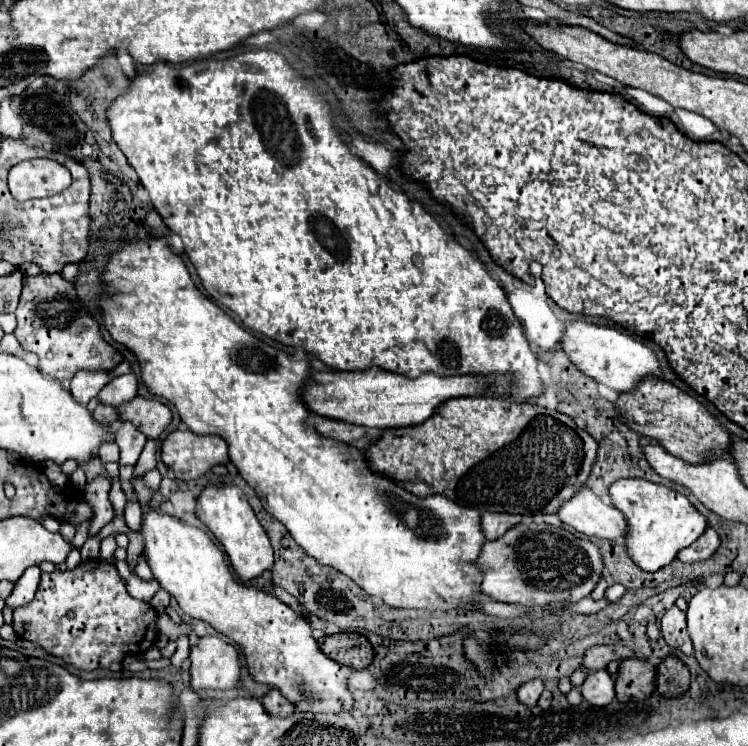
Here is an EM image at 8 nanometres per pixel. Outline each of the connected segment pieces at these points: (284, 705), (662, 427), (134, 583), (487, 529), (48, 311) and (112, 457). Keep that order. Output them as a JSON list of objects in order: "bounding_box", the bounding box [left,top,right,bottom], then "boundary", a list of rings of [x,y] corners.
[{"bounding_box":[260,690,294,716],"boundary":[[[270,690],[260,702],[262,702],[264,710],[266,710],[270,716],[292,716],[292,714],[294,714],[292,704],[288,704],[288,702],[280,696],[280,692],[276,692],[276,690]]]},{"bounding_box":[616,376,732,464],"boundary":[[[646,376],[632,392],[624,392],[616,400],[618,412],[626,412],[634,418],[630,428],[634,428],[642,436],[650,436],[658,440],[662,448],[672,452],[674,456],[698,464],[708,458],[712,452],[726,452],[730,448],[732,436],[720,422],[706,410],[704,404],[696,402],[692,396],[672,386],[670,382],[654,376]]]},{"bounding_box":[116,562,160,602],"boundary":[[[116,562],[116,568],[118,568],[120,578],[126,582],[128,594],[130,594],[132,598],[150,602],[152,596],[160,590],[160,584],[158,584],[154,578],[152,578],[152,580],[142,580],[136,572],[132,572],[132,568],[128,566],[128,562]]]},{"bounding_box":[482,514,520,540],"boundary":[[[482,514],[482,530],[488,540],[494,540],[496,536],[504,536],[508,528],[520,522],[520,516],[512,514]]]},{"bounding_box":[14,274,122,382],"boundary":[[[60,274],[26,276],[16,318],[18,328],[14,336],[20,346],[34,352],[38,356],[38,368],[60,382],[72,380],[78,370],[102,372],[112,370],[122,362],[122,356],[108,342],[104,342],[96,320],[82,310],[74,286]]]},{"bounding_box":[98,442,118,464],"boundary":[[[108,442],[108,444],[102,444],[100,450],[98,450],[98,456],[102,460],[102,464],[108,464],[108,462],[116,462],[118,460],[118,446],[114,442]]]}]

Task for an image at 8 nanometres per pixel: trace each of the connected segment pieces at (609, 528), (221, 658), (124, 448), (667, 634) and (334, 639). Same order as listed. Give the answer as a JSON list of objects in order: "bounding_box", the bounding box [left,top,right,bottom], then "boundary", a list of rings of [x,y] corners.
[{"bounding_box":[558,488,626,540],"boundary":[[[580,488],[570,500],[566,500],[558,508],[558,518],[562,524],[572,526],[576,532],[596,538],[622,540],[626,520],[620,510],[612,508],[612,504],[604,504],[596,494],[588,492],[588,488]]]},{"bounding_box":[190,636,240,690],"boundary":[[[202,636],[190,646],[190,686],[232,690],[240,680],[240,662],[234,646],[218,636]]]},{"bounding_box":[116,424,146,464],"boundary":[[[132,424],[118,426],[116,432],[116,442],[120,446],[120,464],[136,464],[138,456],[146,444],[146,436],[138,432]]]},{"bounding_box":[662,606,694,654],"boundary":[[[678,606],[668,608],[666,614],[662,616],[662,636],[668,646],[672,646],[684,654],[694,652],[692,640],[686,630],[686,612],[682,612]]]},{"bounding_box":[318,634,374,670],"boundary":[[[334,634],[320,638],[318,644],[328,658],[354,670],[368,668],[374,658],[374,648],[362,634]]]}]

